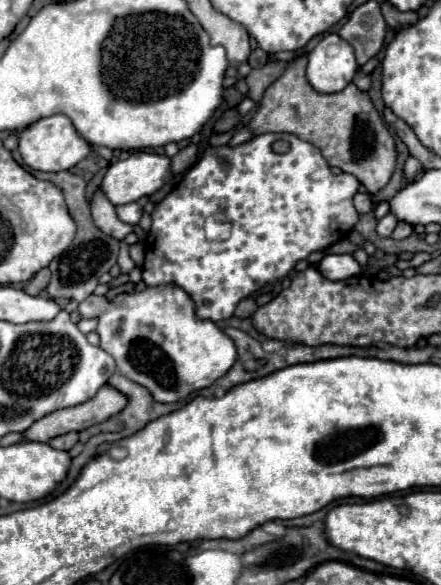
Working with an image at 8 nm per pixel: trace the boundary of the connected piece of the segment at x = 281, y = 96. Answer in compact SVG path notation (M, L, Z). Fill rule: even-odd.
M307 56L289 62L285 74L265 90L249 128L255 134L291 132L301 140L315 144L331 166L339 166L343 172L353 174L371 194L375 194L389 182L397 164L393 136L389 134L367 92L361 92L355 84L349 84L341 92L319 94L307 82L305 66Z

